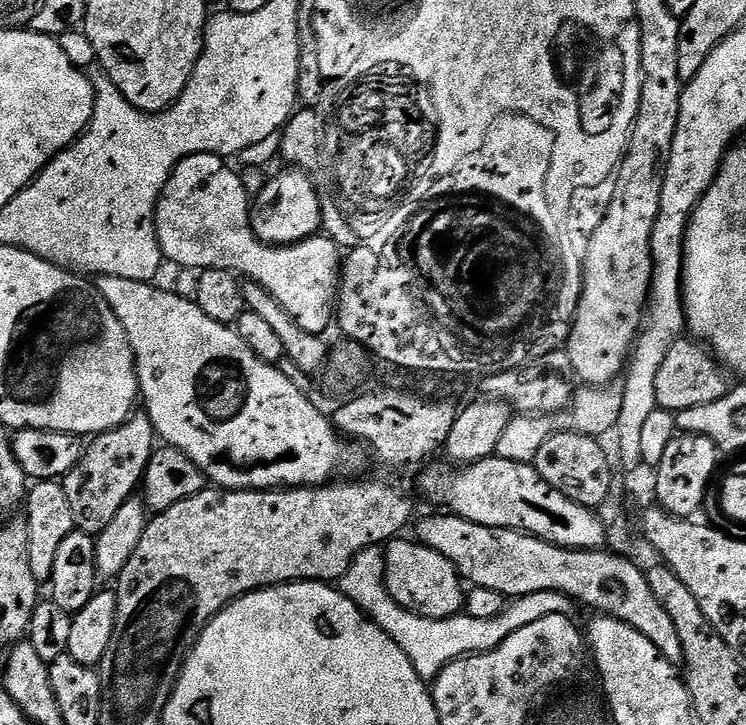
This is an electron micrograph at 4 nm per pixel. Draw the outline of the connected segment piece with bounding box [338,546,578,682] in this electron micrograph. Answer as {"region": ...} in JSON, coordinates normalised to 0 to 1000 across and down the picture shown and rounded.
{"region":[[[505,753],[485,759],[475,770],[475,775],[458,792],[453,801],[456,817],[487,850],[512,868],[528,886],[534,886],[539,902],[550,908],[550,919],[560,924],[560,930],[571,941],[583,938],[584,931],[603,913],[617,905],[634,905],[637,899],[655,899],[668,892],[689,869],[700,869],[700,863],[710,863],[710,858],[721,858],[721,852],[732,852],[737,847],[753,847],[771,851],[775,843],[772,829],[751,817],[723,817],[693,822],[660,855],[635,852],[626,847],[603,852],[566,852],[528,830],[515,807],[515,756]]]}

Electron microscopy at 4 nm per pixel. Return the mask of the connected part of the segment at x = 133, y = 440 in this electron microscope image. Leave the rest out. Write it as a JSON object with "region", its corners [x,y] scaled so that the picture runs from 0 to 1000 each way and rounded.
{"region":[[[178,571],[168,585],[130,596],[117,608],[106,637],[83,662],[88,687],[94,687],[102,732],[127,742],[137,731],[142,731],[143,723],[158,710],[160,701],[176,684],[184,683],[196,643],[210,617],[209,590],[196,571]]]}

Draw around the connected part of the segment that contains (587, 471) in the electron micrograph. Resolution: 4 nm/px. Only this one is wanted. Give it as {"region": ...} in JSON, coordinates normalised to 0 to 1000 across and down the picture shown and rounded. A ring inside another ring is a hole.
{"region":[[[776,593],[767,596],[741,594],[739,601],[727,610],[716,636],[716,644],[743,676],[759,681],[769,692],[799,703],[803,702],[807,687],[818,681],[818,665],[823,661],[820,640],[810,625],[810,618],[798,601],[783,601]]]}

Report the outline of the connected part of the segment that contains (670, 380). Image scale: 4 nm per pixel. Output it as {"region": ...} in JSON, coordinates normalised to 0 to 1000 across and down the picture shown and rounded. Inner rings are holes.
{"region":[[[932,466],[909,468],[898,483],[893,483],[893,495],[882,510],[882,528],[877,532],[879,560],[902,571],[925,566],[925,560],[946,560],[946,554],[976,545],[976,523],[977,514],[940,470]]]}

